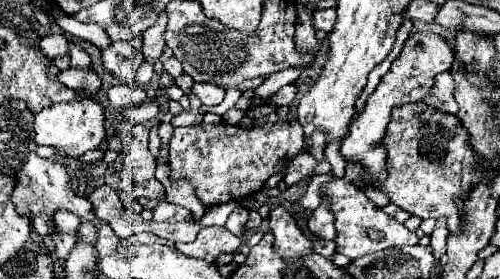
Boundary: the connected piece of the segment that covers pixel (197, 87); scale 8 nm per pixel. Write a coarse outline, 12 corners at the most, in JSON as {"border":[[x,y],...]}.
{"border":[[194,83],[192,93],[208,107],[222,103],[226,91],[210,83]]}

